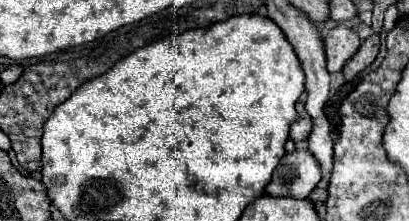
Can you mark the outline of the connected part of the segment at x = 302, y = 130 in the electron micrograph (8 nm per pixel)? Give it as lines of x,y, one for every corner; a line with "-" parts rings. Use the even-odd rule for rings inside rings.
301,97
299,101
297,101
297,113
299,113
299,117
291,123
291,139
293,141
305,141
307,137
309,137
309,133
311,133
311,117
307,115
307,111
305,111
305,97

